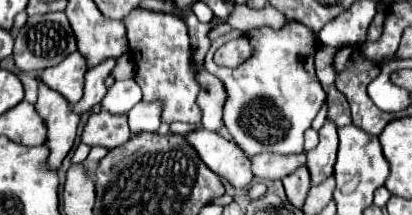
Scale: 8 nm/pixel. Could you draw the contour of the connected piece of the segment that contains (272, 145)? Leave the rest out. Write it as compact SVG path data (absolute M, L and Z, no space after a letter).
M290 22L282 30L258 28L246 32L254 46L254 56L238 68L222 68L214 62L215 52L228 38L240 38L244 32L230 32L212 41L204 66L210 74L222 80L228 92L224 106L224 126L234 142L248 154L274 152L274 154L302 154L304 132L316 118L326 92L314 74L314 34L300 22Z

